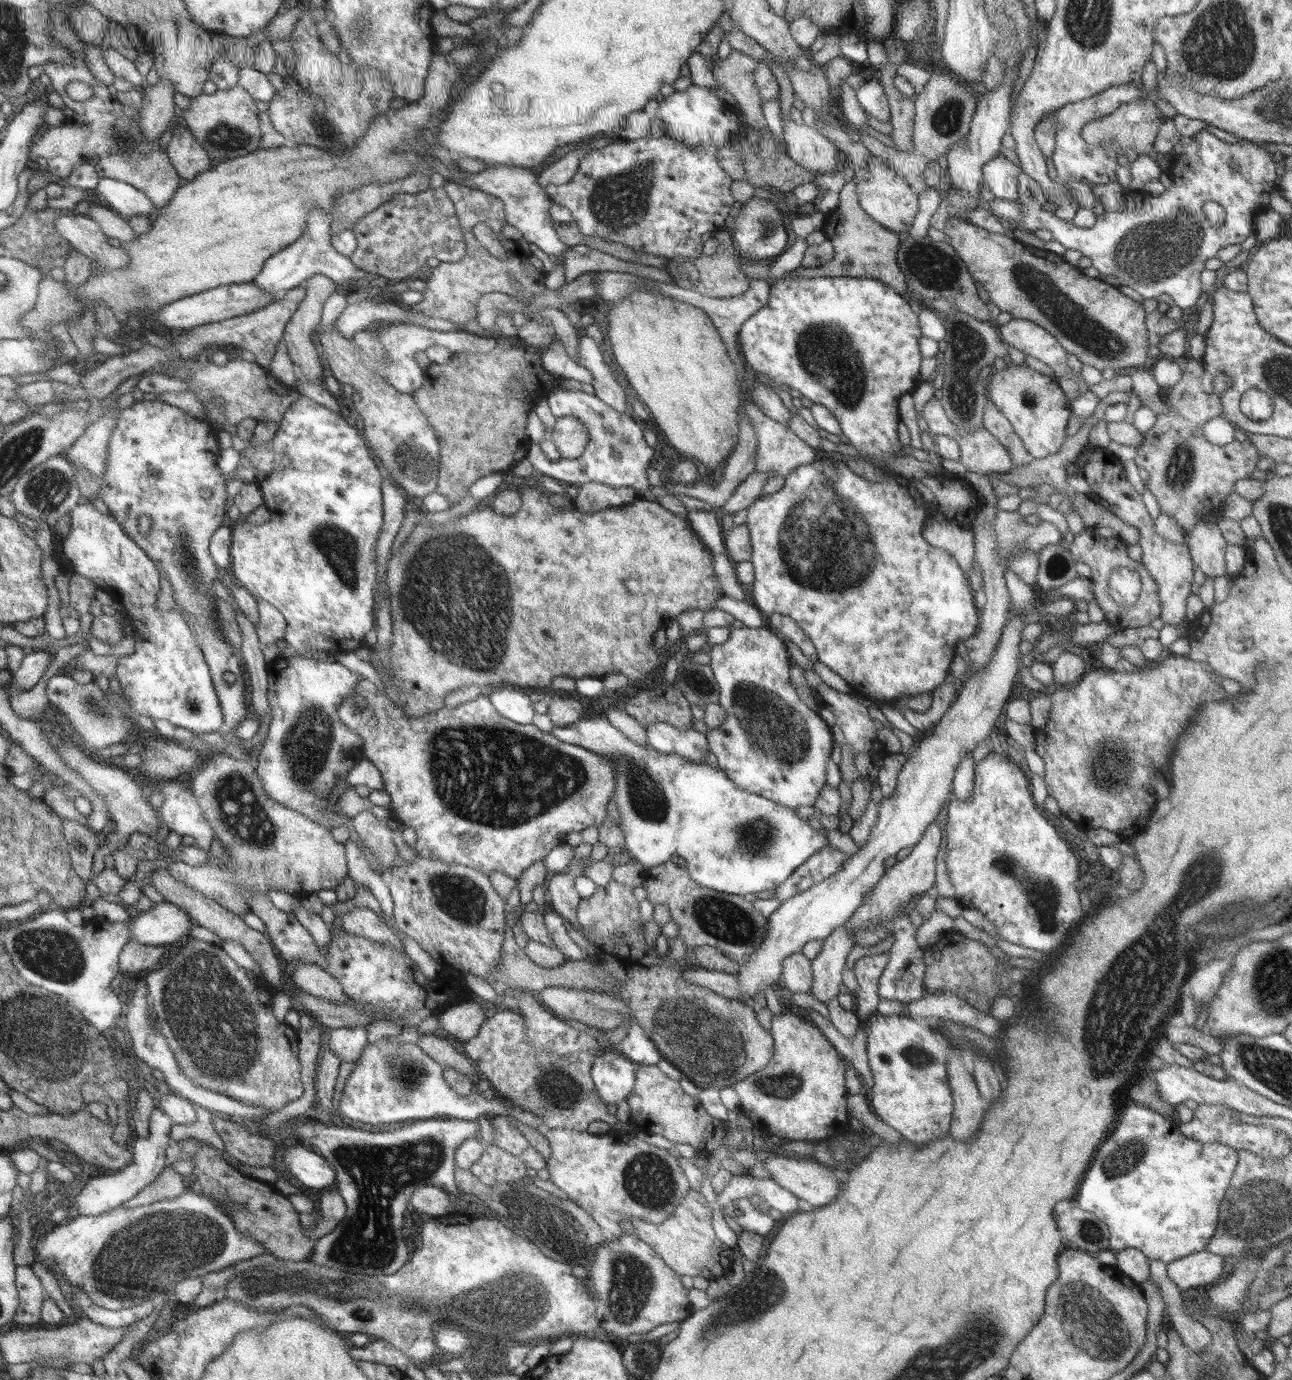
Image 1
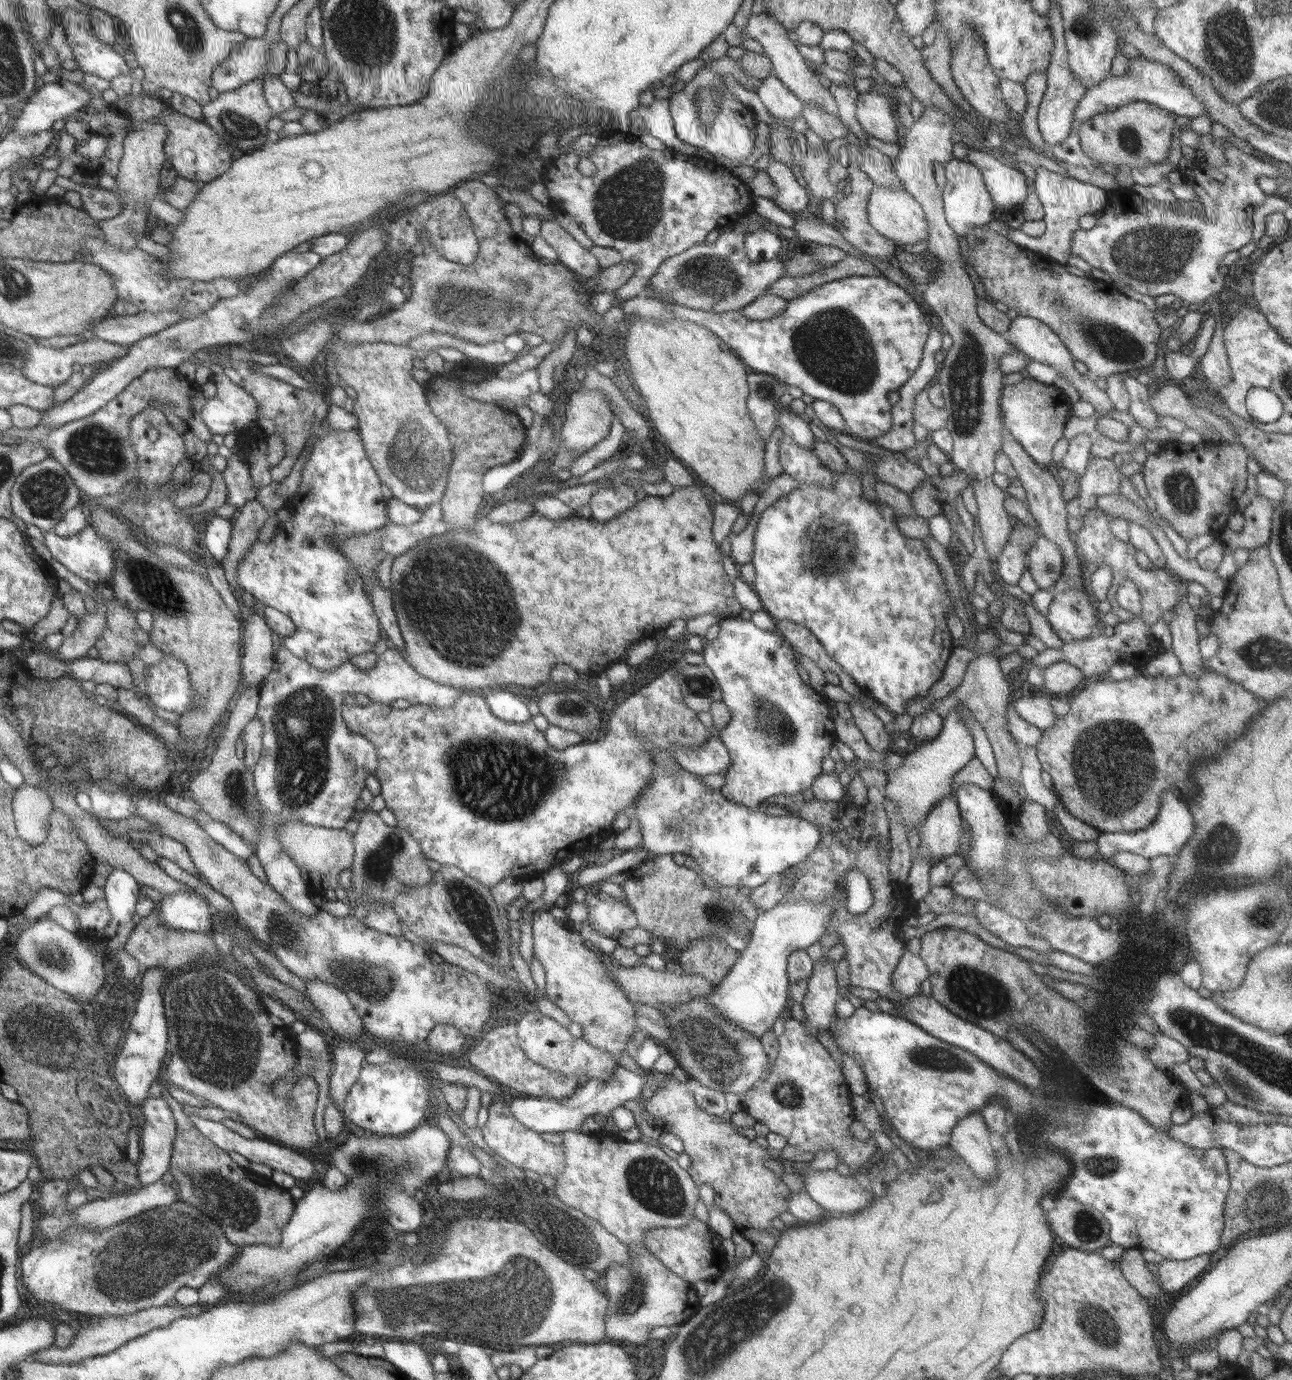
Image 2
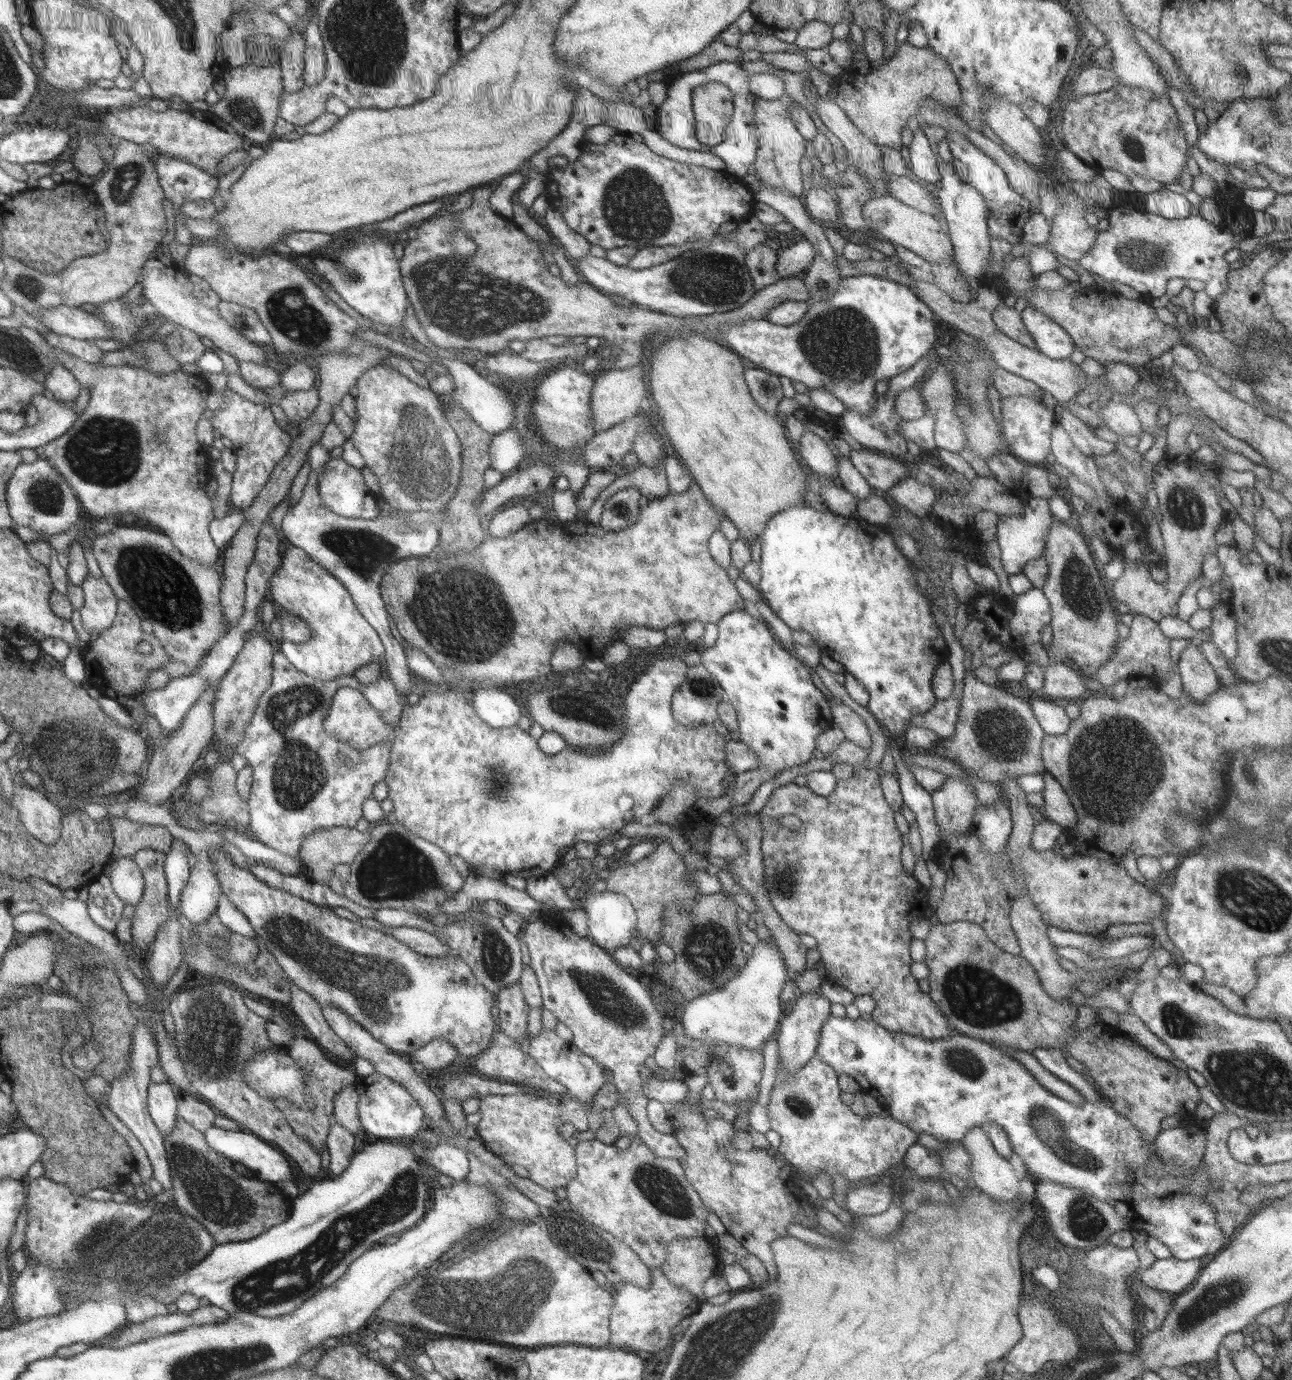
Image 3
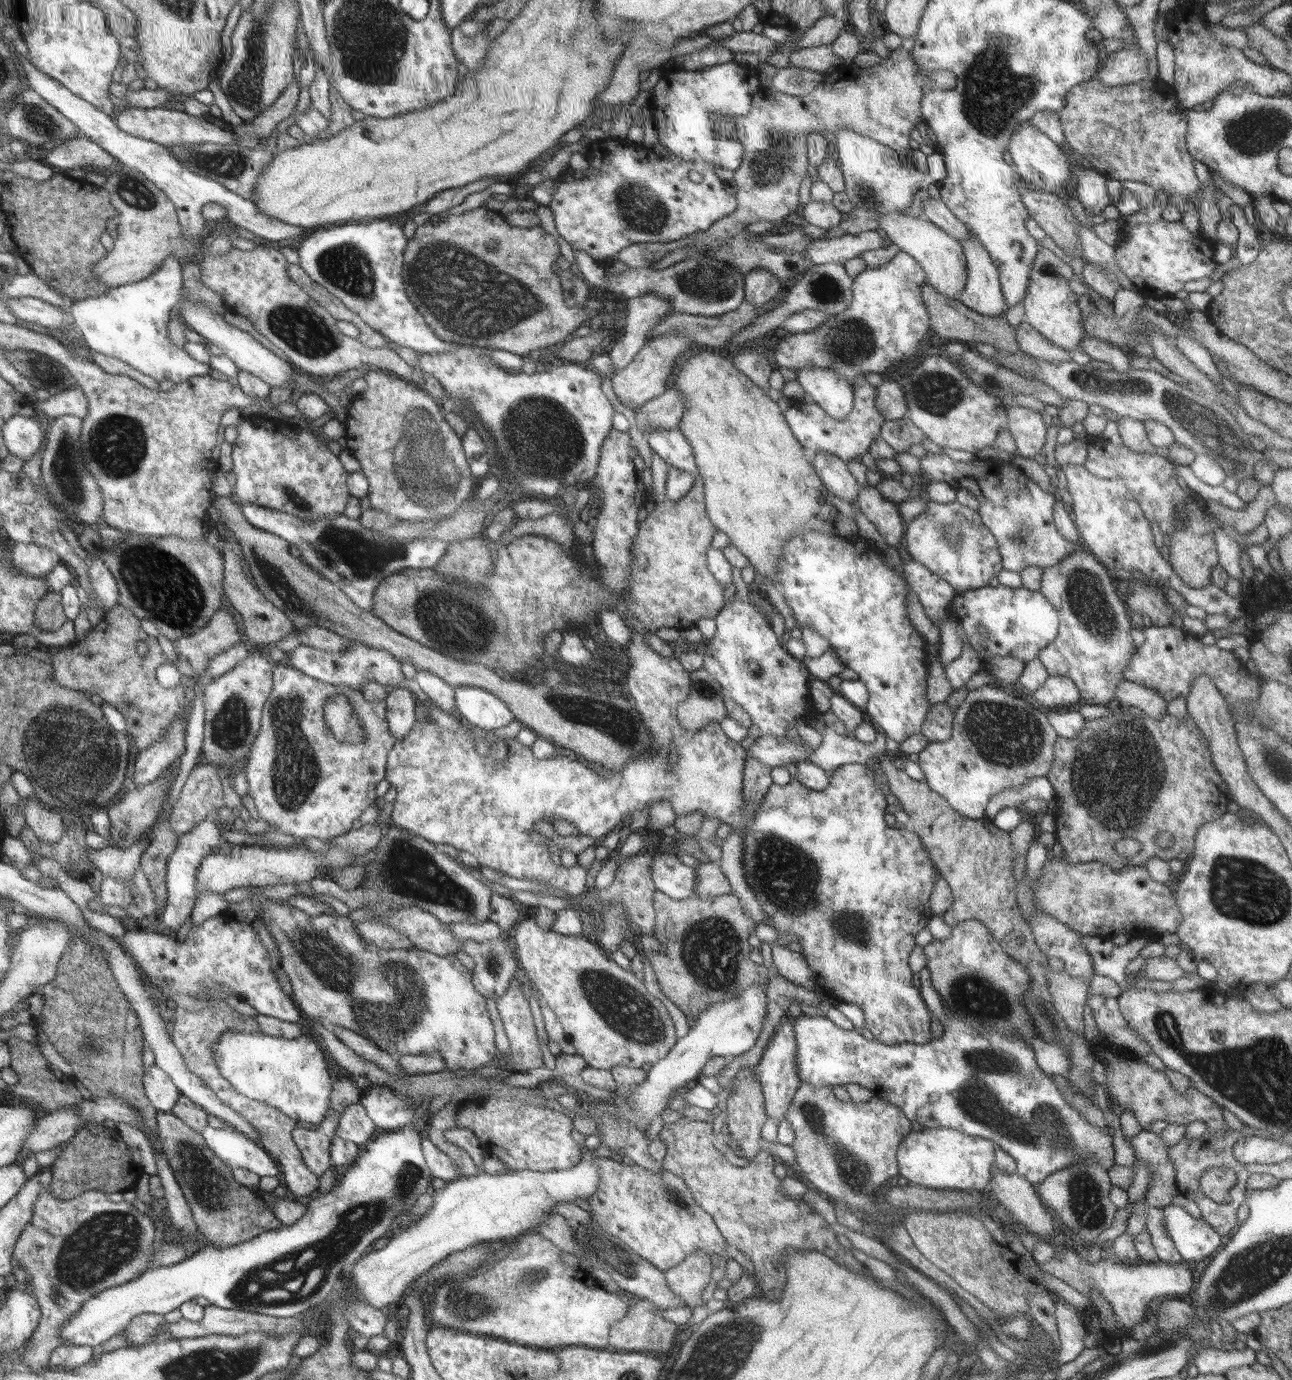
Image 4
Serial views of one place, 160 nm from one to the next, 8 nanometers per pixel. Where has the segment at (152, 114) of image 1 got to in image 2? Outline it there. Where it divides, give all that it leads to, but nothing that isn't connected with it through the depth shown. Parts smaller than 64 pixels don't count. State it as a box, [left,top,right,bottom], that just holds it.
[98,117,167,250]

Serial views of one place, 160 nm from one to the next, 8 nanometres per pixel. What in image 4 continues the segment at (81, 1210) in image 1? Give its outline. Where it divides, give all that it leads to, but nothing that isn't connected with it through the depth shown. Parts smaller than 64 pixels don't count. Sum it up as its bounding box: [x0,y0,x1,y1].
[143,1063,181,1112]

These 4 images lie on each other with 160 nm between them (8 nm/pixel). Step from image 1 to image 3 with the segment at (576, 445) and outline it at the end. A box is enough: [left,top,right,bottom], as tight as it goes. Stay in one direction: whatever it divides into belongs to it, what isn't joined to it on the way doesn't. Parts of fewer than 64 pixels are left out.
[591,363,650,432]

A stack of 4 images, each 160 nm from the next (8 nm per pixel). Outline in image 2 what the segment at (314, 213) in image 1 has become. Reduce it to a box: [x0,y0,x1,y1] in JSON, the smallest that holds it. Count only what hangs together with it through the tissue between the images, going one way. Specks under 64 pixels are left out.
[39,250,323,429]

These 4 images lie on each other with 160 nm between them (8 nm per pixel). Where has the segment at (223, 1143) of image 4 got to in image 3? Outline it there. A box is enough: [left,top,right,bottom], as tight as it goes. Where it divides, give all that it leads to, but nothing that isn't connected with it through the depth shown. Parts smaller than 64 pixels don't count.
[203,1127,296,1183]

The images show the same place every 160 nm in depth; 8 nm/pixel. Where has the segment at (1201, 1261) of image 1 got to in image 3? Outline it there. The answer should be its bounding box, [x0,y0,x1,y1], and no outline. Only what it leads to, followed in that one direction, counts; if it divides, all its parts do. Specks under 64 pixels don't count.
[1139,1257,1202,1294]

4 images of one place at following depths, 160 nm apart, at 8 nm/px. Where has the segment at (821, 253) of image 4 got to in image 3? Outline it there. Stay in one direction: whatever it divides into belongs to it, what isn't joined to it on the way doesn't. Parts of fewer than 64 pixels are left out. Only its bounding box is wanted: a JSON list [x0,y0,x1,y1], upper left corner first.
[777,238,815,280]

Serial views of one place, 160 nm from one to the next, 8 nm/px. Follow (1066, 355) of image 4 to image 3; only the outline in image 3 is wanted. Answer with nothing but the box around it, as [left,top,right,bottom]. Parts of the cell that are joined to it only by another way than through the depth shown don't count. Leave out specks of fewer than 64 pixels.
[991,304,1036,349]

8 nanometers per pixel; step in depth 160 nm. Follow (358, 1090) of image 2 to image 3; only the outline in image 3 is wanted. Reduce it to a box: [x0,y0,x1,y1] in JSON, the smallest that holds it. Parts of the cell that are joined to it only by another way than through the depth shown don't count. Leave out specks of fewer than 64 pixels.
[353,1071,423,1140]

